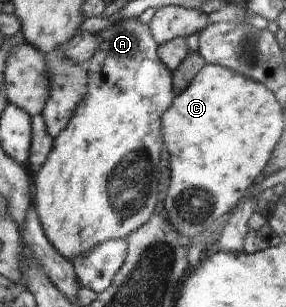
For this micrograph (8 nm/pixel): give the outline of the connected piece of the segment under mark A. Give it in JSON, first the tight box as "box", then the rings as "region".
{"box":[35,18,176,262],"region":[[[139,18],[124,19],[111,24],[107,29],[101,30],[97,35],[99,40],[98,48],[93,57],[87,61],[83,67],[88,73],[88,89],[85,97],[75,108],[74,114],[70,117],[69,123],[65,129],[54,139],[51,153],[43,164],[43,169],[37,175],[35,181],[35,209],[38,213],[42,228],[47,239],[53,247],[63,256],[72,262],[75,258],[81,257],[94,247],[105,243],[107,240],[125,240],[126,237],[136,229],[139,229],[152,215],[157,207],[157,203],[162,198],[159,191],[159,159],[164,155],[164,143],[162,141],[162,119],[161,116],[169,109],[176,96],[173,87],[172,73],[165,67],[165,64],[158,56],[158,43],[155,41],[150,27],[147,24],[139,22]]]}

